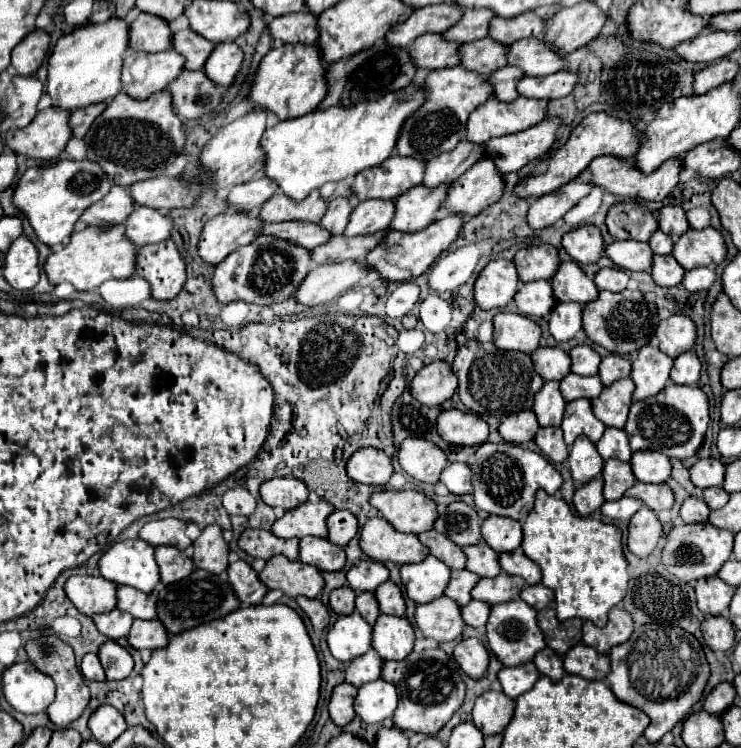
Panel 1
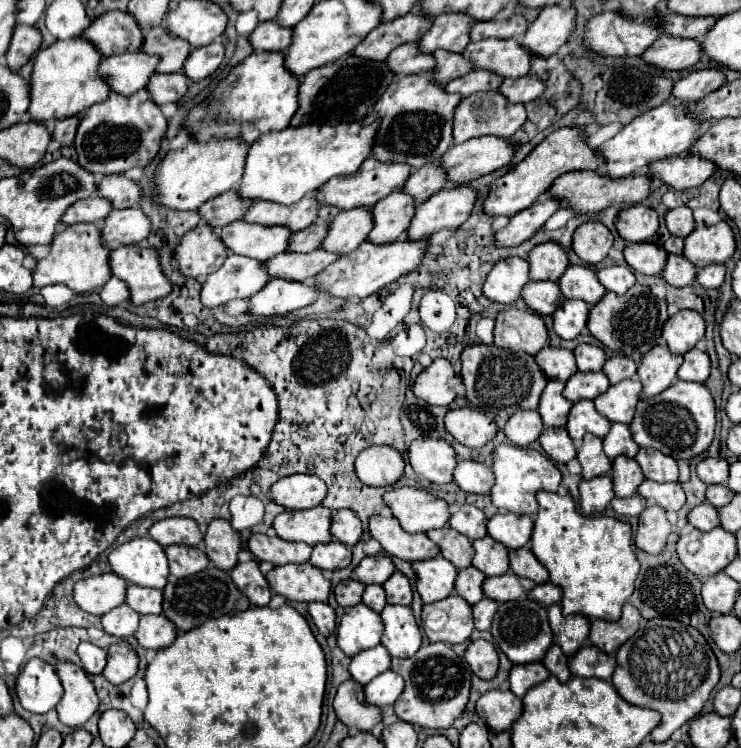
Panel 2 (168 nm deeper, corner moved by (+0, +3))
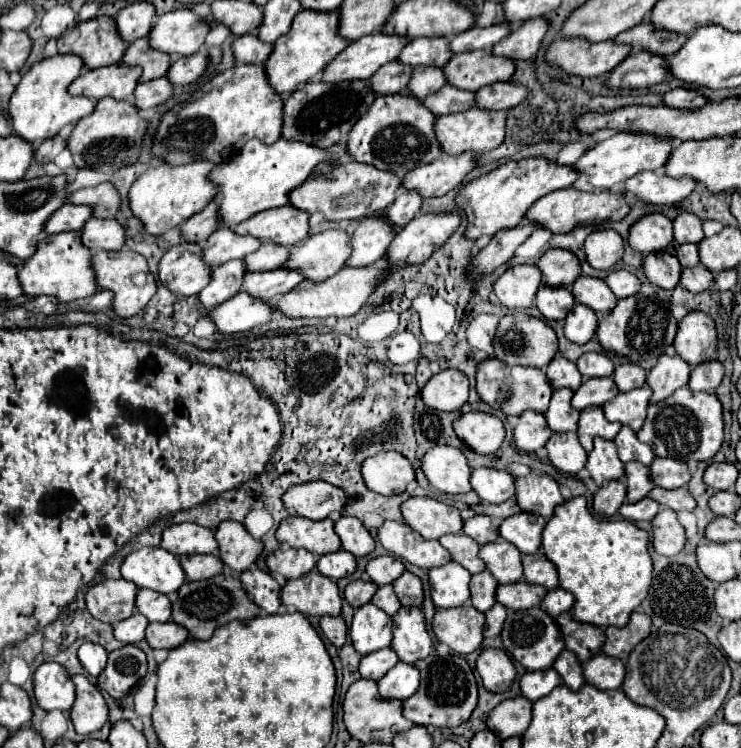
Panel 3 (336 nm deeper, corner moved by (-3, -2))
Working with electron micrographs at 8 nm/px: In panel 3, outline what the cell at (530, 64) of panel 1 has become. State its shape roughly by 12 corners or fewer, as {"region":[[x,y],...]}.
{"region":[[487,51],[453,55],[441,67],[465,91],[507,81],[515,65]]}

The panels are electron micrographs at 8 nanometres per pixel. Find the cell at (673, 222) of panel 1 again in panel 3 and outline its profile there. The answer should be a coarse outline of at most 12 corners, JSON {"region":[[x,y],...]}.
{"region":[[693,213],[677,215],[675,241],[699,243],[701,219]]}

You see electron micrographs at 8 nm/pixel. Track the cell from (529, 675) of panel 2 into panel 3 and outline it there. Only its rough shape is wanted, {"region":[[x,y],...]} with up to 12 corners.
{"region":[[555,669],[521,677],[521,693],[529,701],[549,695],[561,677]]}

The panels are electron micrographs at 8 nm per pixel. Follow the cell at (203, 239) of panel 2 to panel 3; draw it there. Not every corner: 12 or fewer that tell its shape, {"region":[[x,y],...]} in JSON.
{"region":[[181,241],[161,257],[157,277],[187,299],[211,269],[199,245]]}

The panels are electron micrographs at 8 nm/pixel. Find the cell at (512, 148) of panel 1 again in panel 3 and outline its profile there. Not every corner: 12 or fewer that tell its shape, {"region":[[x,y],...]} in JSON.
{"region":[[463,153],[411,169],[403,189],[441,197],[475,167]]}

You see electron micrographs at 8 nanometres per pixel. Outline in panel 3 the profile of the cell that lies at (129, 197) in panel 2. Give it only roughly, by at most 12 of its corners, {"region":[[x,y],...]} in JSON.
{"region":[[111,183],[69,193],[67,203],[87,205],[93,217],[113,219],[119,193]]}

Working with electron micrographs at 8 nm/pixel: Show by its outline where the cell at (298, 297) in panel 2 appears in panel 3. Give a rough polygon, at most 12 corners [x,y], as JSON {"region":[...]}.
{"region":[[237,293],[207,315],[217,331],[241,333],[273,319],[265,301]]}

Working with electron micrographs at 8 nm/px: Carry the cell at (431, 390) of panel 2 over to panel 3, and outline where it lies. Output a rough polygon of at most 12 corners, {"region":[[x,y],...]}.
{"region":[[445,369],[421,397],[437,411],[459,411],[469,397],[461,371]]}

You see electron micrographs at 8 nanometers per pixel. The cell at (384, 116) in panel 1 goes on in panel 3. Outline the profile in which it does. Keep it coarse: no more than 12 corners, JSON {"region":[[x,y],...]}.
{"region":[[283,139],[247,141],[209,173],[219,221],[231,227],[287,205],[321,151]]}

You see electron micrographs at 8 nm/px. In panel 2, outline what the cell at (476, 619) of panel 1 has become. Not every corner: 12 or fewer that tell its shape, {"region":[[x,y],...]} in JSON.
{"region":[[482,598],[472,606],[478,630],[488,630],[498,604]]}

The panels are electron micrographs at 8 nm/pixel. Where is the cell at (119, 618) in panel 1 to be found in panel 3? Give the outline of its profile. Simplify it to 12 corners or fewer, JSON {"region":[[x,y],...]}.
{"region":[[141,613],[115,625],[121,643],[145,639],[149,621]]}

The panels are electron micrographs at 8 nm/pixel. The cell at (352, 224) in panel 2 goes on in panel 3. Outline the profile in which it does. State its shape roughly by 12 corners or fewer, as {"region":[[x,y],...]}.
{"region":[[347,231],[311,235],[289,249],[283,269],[311,283],[345,265]]}

